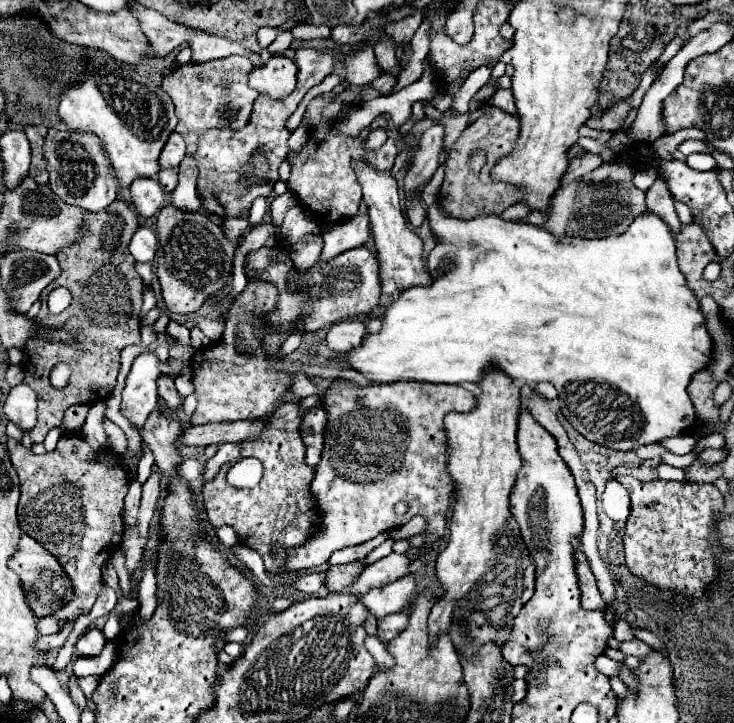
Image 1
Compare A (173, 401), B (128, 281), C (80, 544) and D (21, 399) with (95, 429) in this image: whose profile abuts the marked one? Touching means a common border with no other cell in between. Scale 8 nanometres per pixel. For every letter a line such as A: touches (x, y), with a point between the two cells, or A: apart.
A: apart
B: touches (97, 400)
C: touches (87, 442)
D: apart

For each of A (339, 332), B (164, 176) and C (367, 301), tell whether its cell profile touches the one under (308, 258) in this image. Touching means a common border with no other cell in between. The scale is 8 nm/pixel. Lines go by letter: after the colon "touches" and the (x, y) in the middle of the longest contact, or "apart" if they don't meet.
A: apart
B: apart
C: touches (290, 257)

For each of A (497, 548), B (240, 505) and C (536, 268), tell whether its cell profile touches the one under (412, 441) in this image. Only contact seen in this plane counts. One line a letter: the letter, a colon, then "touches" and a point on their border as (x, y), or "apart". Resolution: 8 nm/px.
A: touches (448, 447)
B: touches (320, 520)
C: touches (419, 381)

